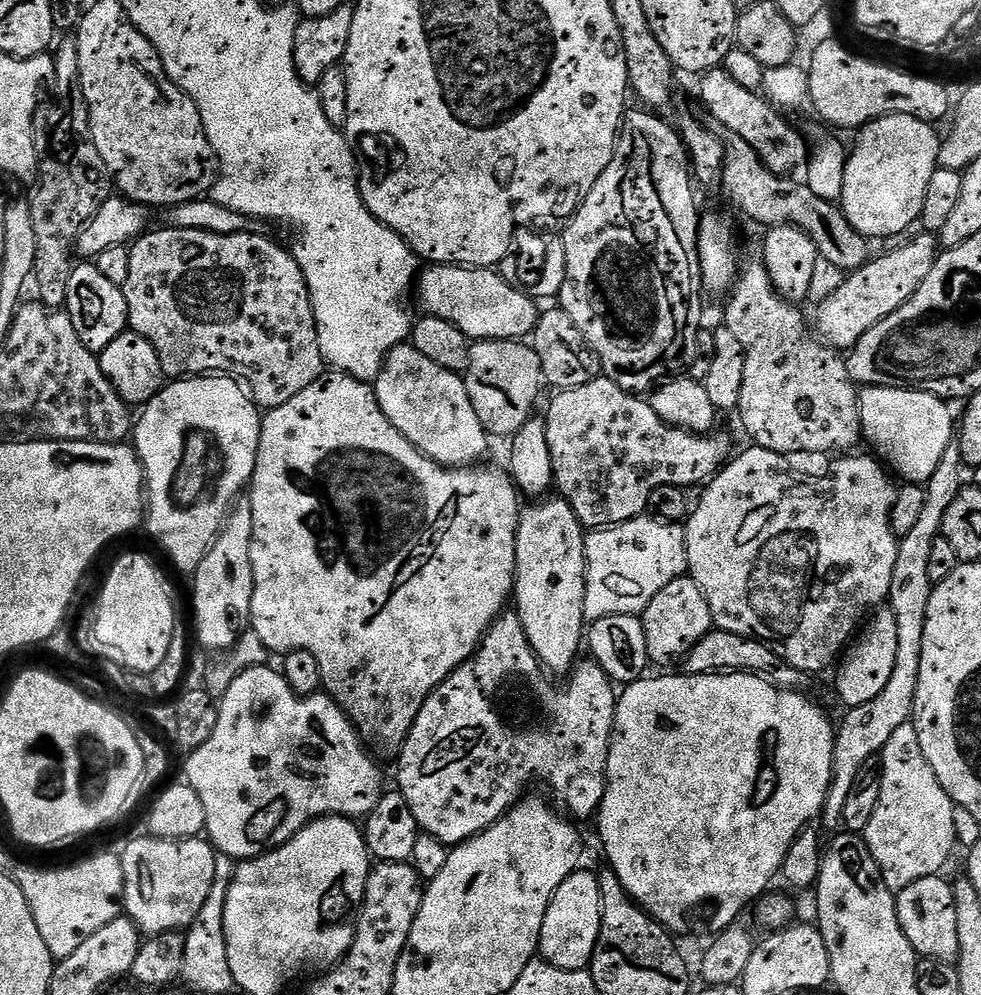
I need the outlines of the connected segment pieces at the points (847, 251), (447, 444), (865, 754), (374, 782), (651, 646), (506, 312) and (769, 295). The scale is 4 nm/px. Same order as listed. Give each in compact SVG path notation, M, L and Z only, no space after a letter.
M727 133L726 136L726 172L724 188L732 195L732 200L756 224L764 224L765 229L777 228L779 224L793 224L800 228L814 242L820 252L821 261L825 265L833 264L841 268L841 273L855 272L870 259L869 241L850 224L844 211L833 201L818 198L807 183L800 184L788 174L772 172L762 158L758 158L758 150L750 146L750 142L738 138L738 134Z
M405 342L399 344L397 348L390 349L387 356L384 357L382 370L374 377L374 391L382 414L386 414L386 418L390 418L392 425L422 455L443 464L445 468L463 468L483 461L480 459L488 452L490 434L482 426L482 422L470 402L470 394L466 390L461 373L442 370L442 366L430 362L430 358L426 358L426 354L418 354L418 350L413 348L411 343Z
M959 443L948 445L946 454L942 454L942 462L938 462L938 470L928 479L924 497L926 506L922 506L922 515L918 523L910 529L910 534L899 537L898 562L894 562L894 578L890 582L890 594L887 607L894 610L894 618L898 621L898 654L894 657L894 671L890 673L890 682L866 706L847 709L843 714L844 721L839 721L836 728L836 745L834 746L834 766L828 797L824 803L822 821L828 828L839 829L844 818L846 797L854 786L854 778L858 778L858 770L862 770L865 762L883 753L886 742L894 735L898 726L909 723L912 719L914 694L918 690L918 670L922 666L922 633L926 631L926 609L930 607L930 594L934 585L930 582L930 549L942 535L944 515L950 510L950 502L960 492Z
M261 666L258 668L245 668L237 671L232 677L230 686L224 691L223 696L218 700L218 722L214 726L214 734L198 750L187 753L184 764L183 779L202 798L202 810L206 810L206 822L204 823L204 832L213 848L217 852L231 856L237 862L252 860L255 856L263 856L265 852L280 848L294 834L298 834L312 820L319 816L347 816L349 818L366 818L378 806L381 796L386 791L384 785L384 776L380 773L380 768L375 764L377 761L370 755L369 749L363 740L360 739L360 733L348 719L348 715L340 709L327 694L317 694L315 696L306 696L301 698L286 682L286 678L279 671L276 672L272 666Z
M687 574L672 580L670 586L662 589L644 609L642 619L646 630L646 650L653 665L668 664L671 660L683 661L688 651L714 628L710 606L702 590Z
M434 264L425 267L419 273L414 284L414 296L420 299L420 312L425 316L437 316L446 318L446 322L454 322L462 334L466 334L469 341L478 340L514 340L525 339L536 328L537 318L540 313L539 305L533 297L530 297L514 288L497 271L487 268L470 268L458 264Z
M763 263L748 264L745 268L743 265L742 271L738 276L738 282L733 284L730 290L726 296L728 305L724 308L724 320L722 320L722 324L723 327L730 330L730 334L734 334L734 338L738 338L738 342L742 342L742 350L746 358L746 371L742 373L742 398L740 399L738 417L740 416L741 426L748 431L748 436L752 439L749 441L757 448L765 448L766 450L774 450L775 452L851 453L855 449L852 447L858 442L861 443L862 440L862 433L860 431L860 392L858 391L856 381L850 378L845 357L837 349L830 348L827 343L817 339L813 329L810 327L809 321L807 324L804 321L803 314L796 309L799 307L793 301L784 299L776 291L776 288L772 285L772 279L768 277L768 272L764 269Z

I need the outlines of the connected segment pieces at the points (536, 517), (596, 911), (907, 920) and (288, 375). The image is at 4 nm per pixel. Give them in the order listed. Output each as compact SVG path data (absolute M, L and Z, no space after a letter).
M540 498L523 509L520 525L516 531L516 586L514 589L514 611L519 616L526 638L549 673L557 672L567 677L577 663L582 641L586 636L584 619L584 595L588 581L588 567L584 553L586 530L578 522L574 510L563 498Z
M584 871L570 874L570 878L554 890L554 898L550 898L550 906L542 922L539 955L562 970L585 971L592 963L594 946L598 942L602 922L600 877L595 871Z
M939 875L918 878L918 882L910 882L906 890L895 893L896 909L898 910L898 922L902 926L902 934L906 934L917 957L953 962L960 955L958 910L954 902L952 884L944 879L943 875Z
M163 227L157 232L145 231L131 245L130 274L123 290L128 328L154 346L165 377L223 374L238 378L261 410L277 408L282 402L290 402L294 394L302 394L325 371L326 365L318 346L306 278L291 251L279 248L264 236L255 236L252 230L214 234L193 228Z

